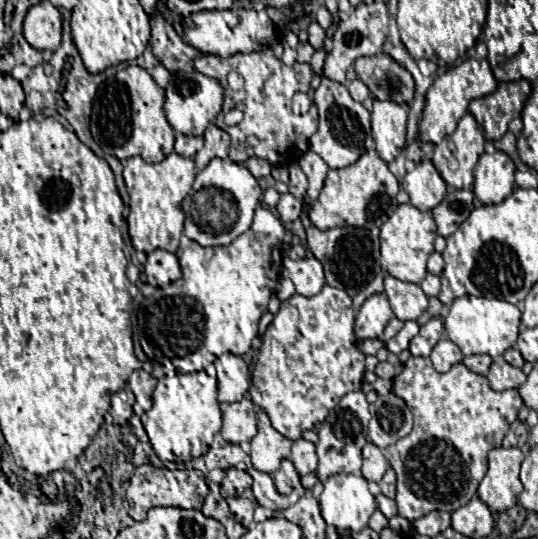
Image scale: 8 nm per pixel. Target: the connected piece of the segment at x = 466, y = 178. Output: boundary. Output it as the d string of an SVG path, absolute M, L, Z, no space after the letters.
M465 114L457 130L447 136L441 144L435 146L433 166L445 184L453 188L471 188L473 186L473 168L483 154L485 136L471 114Z

